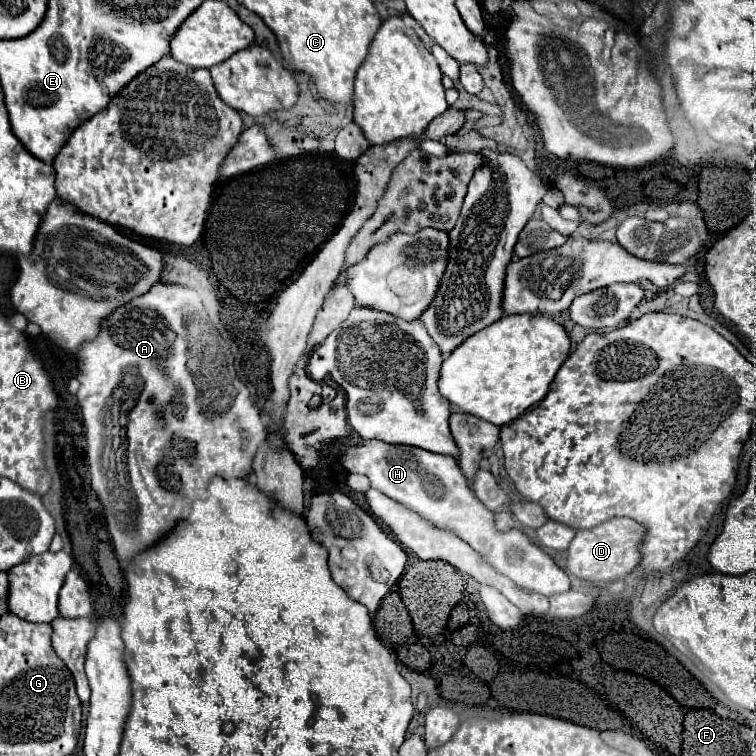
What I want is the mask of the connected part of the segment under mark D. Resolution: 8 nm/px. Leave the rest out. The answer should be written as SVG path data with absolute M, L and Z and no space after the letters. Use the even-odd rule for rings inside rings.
M628 517L610 519L598 527L578 531L566 551L566 567L572 575L586 581L616 581L628 575L640 561L636 543L642 539L644 527Z

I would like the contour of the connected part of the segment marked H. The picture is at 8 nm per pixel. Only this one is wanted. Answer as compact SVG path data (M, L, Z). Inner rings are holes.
M378 439L372 441L364 441L360 445L350 445L346 449L346 453L340 457L340 463L344 465L346 471L350 473L362 473L370 479L372 487L378 489L380 493L388 495L390 499L402 503L404 507L408 507L410 511L422 515L426 521L430 521L432 525L436 525L438 529L448 529L452 533L456 533L460 539L464 539L470 547L474 547L482 559L486 559L500 575L506 575L508 579L512 579L518 587L528 589L528 591L536 591L540 595L556 595L556 593L564 593L570 589L570 579L568 575L554 563L554 559L544 553L540 547L536 547L522 531L518 529L510 529L506 533L498 531L494 527L494 513L490 509L486 509L476 495L470 491L466 477L462 475L458 461L450 455L438 455L420 447L408 447L408 445L390 445Z

